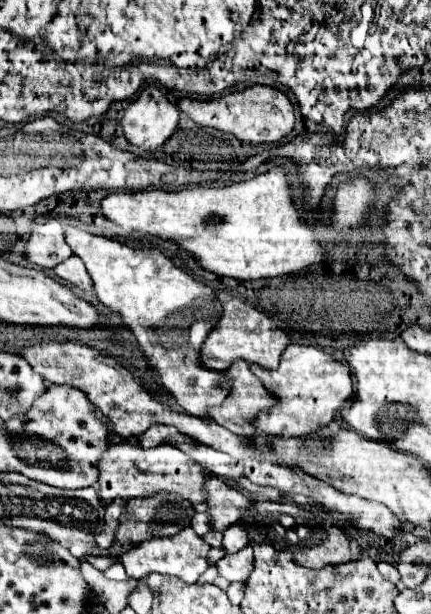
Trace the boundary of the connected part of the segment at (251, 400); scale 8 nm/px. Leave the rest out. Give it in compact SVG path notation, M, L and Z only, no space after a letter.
M234 360L234 364L226 370L226 376L230 378L230 396L224 404L210 408L210 416L234 434L252 436L254 416L266 408L272 408L278 400L262 388L262 382L250 372L244 360Z

